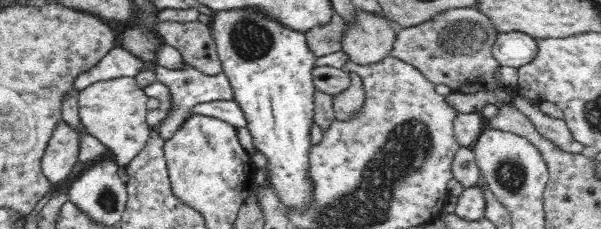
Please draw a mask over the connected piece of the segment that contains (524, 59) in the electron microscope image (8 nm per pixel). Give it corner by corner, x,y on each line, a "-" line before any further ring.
519,31
500,33
493,54
501,66
518,69
526,65
537,52
536,40

